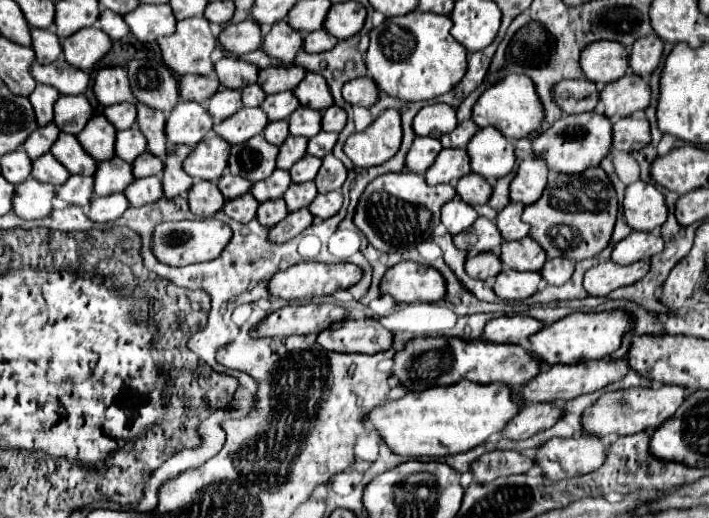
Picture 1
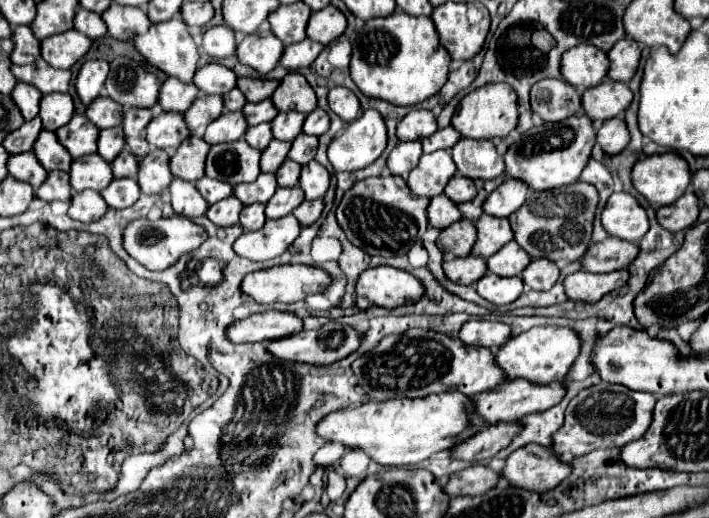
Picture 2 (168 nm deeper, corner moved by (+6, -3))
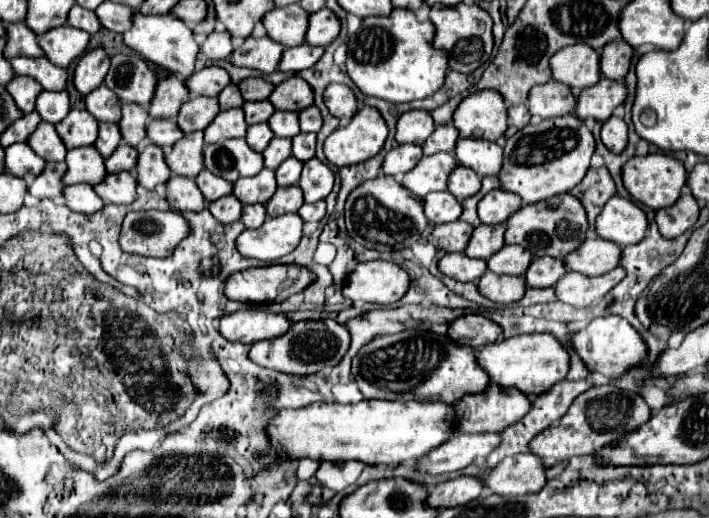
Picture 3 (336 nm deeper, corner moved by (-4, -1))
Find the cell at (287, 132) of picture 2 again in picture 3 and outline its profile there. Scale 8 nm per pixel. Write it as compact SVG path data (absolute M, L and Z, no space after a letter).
M274 112L268 120L274 136L294 138L298 136L298 112Z

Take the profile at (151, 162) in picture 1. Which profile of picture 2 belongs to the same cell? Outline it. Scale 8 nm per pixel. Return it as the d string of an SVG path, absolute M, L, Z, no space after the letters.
M124 148L112 162L112 174L114 178L136 178L136 156L132 156L132 152L128 152L128 148Z

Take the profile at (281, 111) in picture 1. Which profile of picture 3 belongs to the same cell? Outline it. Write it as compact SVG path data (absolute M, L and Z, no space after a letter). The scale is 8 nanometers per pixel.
M262 100L262 102L244 102L242 110L246 112L246 122L252 124L260 124L260 122L268 122L270 114L274 114L274 106L270 100Z

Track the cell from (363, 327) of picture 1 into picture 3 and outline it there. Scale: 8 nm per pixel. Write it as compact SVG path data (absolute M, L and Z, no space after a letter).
M322 318L318 322L296 322L286 334L272 338L272 340L260 340L256 344L252 344L250 348L250 358L264 366L264 368L272 368L278 372L286 372L286 374L314 374L322 368L332 368L336 366L348 352L350 348L350 332L346 330L346 326L338 324L332 318Z

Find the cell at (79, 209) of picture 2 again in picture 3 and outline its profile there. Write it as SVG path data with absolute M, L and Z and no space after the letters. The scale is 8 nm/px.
M86 184L66 186L64 196L66 196L68 208L74 212L80 212L80 214L94 214L94 212L102 210L102 206L104 206L102 198L98 198L94 194L94 188L86 186Z

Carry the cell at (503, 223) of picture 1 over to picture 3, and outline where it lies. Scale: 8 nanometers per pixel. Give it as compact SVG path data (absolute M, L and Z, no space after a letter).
M480 224L472 232L472 240L470 240L468 248L464 250L464 254L470 256L470 258L488 260L492 254L496 254L498 250L502 250L502 246L504 246L502 234L504 232L506 232L506 226L504 224L494 224L494 226Z

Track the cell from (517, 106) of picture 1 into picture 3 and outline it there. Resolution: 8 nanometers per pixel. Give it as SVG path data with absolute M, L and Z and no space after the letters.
M494 90L466 96L454 112L454 126L462 138L486 138L496 142L508 128L508 110Z

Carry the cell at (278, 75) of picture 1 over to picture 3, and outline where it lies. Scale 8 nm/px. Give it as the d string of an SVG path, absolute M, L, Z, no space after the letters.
M246 78L240 82L240 92L244 100L266 100L272 90L274 90L274 84L262 78Z

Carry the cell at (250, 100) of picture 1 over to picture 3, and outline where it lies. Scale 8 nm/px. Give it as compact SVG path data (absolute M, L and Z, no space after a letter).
M230 84L226 86L220 94L218 94L218 102L220 102L220 110L230 110L230 108L240 108L244 104L242 94L238 90L238 84Z

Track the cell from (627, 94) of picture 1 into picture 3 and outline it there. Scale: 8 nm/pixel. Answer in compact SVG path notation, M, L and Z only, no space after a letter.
M602 78L598 84L584 88L578 96L578 106L576 114L584 120L590 122L590 130L594 127L594 122L600 124L606 122L614 108L622 106L626 102L626 84L624 82L610 82L610 78Z

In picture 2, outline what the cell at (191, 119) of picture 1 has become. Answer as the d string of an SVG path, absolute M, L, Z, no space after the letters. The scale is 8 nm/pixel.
M162 112L160 116L152 118L152 122L146 128L146 140L154 148L168 148L176 150L180 146L180 140L188 136L188 128L184 124L182 114L174 112Z

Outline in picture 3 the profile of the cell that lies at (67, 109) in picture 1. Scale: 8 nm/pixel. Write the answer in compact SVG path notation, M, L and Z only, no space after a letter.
M42 92L36 100L36 110L40 112L44 122L50 124L58 124L62 122L62 118L66 118L66 114L70 112L70 98L68 92Z

